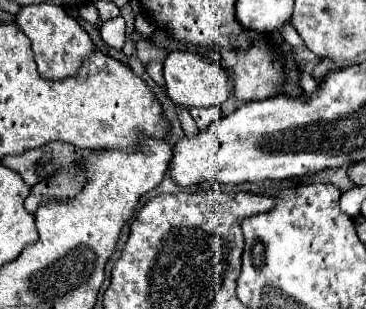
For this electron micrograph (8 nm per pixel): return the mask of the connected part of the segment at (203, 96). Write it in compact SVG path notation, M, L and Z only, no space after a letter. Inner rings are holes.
M181 50L171 52L165 58L163 74L165 74L165 88L167 88L169 98L175 104L181 104L187 108L191 108L191 106L199 106L199 108L221 106L231 96L231 86L229 86L225 70L219 64L209 62L193 52L181 52Z

